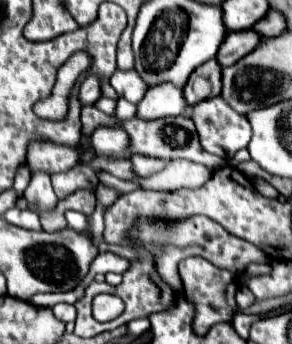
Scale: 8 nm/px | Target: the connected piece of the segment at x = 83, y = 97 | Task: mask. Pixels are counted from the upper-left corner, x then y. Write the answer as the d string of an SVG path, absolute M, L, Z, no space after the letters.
M92 74L86 76L86 80L80 86L80 102L82 104L96 104L96 100L102 96L102 78Z

